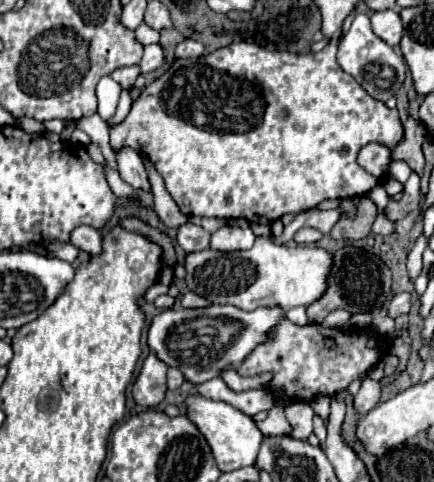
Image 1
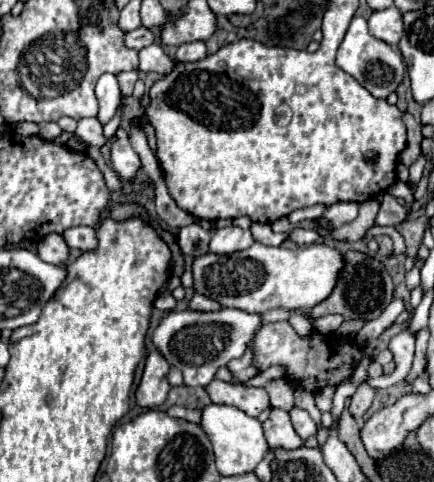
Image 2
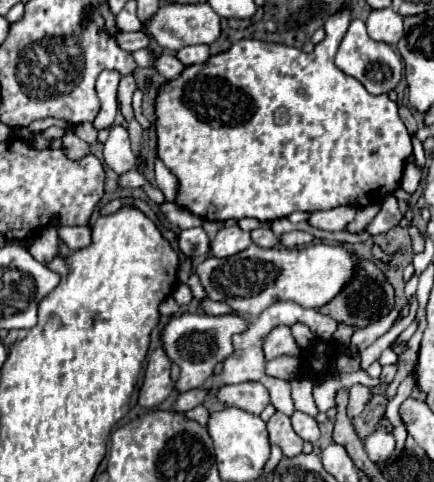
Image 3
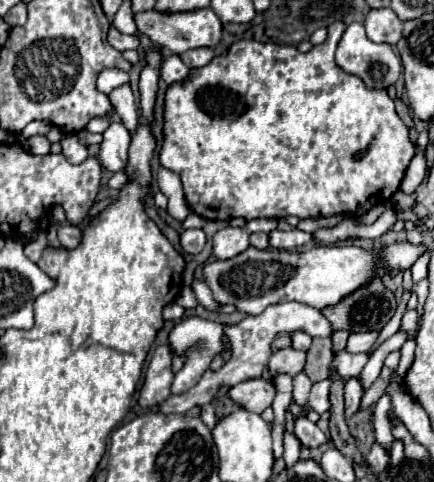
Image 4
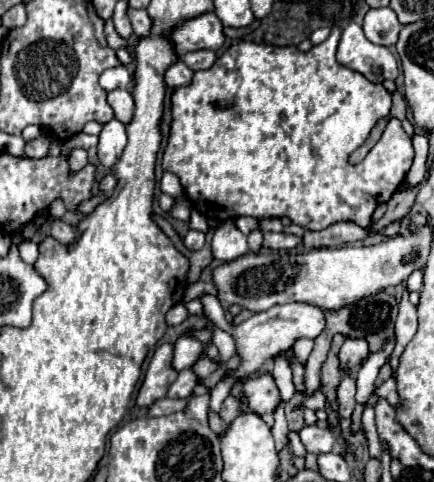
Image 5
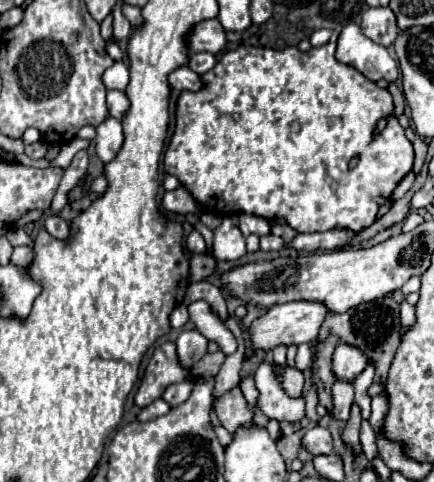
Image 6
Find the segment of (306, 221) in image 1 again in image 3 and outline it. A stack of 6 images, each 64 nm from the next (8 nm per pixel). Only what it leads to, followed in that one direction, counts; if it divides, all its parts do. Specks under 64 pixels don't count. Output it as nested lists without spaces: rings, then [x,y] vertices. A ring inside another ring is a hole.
[[[256,228],[256,230],[252,230],[252,240],[258,246],[262,246],[262,248],[274,248],[280,242],[278,236],[270,228]]]

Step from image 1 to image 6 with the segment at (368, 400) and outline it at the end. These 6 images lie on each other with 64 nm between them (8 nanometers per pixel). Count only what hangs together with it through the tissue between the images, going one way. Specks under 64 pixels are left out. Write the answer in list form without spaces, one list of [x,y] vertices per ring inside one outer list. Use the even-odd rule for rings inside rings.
[[[338,380],[332,386],[332,398],[334,398],[334,408],[332,408],[332,418],[336,420],[348,420],[350,408],[354,404],[354,386],[352,382]]]

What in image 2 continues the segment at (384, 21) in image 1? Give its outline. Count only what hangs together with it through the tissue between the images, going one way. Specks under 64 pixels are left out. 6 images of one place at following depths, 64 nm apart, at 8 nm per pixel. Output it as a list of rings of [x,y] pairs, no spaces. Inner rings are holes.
[[[386,8],[380,12],[372,12],[368,18],[370,34],[378,40],[388,42],[390,46],[396,46],[400,38],[404,36],[404,24],[402,24],[402,12],[398,8]]]

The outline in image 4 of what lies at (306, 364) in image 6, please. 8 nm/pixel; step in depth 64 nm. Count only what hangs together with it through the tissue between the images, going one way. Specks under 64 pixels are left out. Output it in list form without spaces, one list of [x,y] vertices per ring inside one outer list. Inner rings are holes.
[[[294,332],[292,334],[292,348],[296,350],[308,350],[312,344],[312,336],[308,336],[306,332]]]

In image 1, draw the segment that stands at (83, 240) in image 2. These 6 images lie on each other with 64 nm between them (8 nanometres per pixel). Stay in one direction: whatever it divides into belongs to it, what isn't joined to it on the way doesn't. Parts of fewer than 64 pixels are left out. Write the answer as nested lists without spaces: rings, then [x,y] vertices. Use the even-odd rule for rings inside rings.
[[[78,226],[72,236],[70,236],[72,244],[92,256],[98,256],[102,252],[102,236],[98,230],[94,230],[92,226]]]

